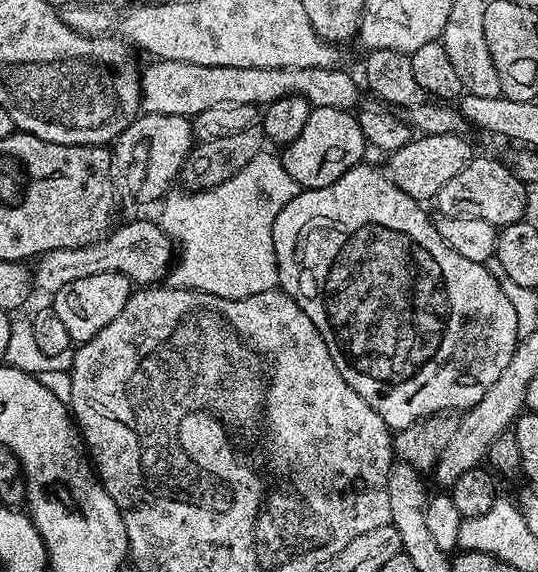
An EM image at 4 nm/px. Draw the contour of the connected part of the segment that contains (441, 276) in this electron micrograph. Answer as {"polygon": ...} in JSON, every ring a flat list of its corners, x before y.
{"polygon":[[362,161,353,167,339,181,335,181,326,187,319,189,301,189,287,205,283,205,283,210,279,212,279,217,275,217,273,226,273,240,275,241,275,257,277,258,277,282,280,290,285,291,290,297,297,301,297,304,315,321,315,329,323,337,331,357,335,361,335,369,343,373,343,381,383,417,383,421,388,425,390,432,396,433,407,429,407,425,414,423,416,419,421,419,425,415,433,415,436,411,451,411,454,413,464,413,469,408,475,406,479,401,483,401,483,395,495,381,499,381,499,373,507,369,507,361,515,353,519,336,517,333,517,318,515,317,515,305,503,293,499,281,489,272,488,266,484,263,467,261,451,245,447,245,439,237,437,224,424,211,422,204,416,199,407,197,403,189,399,189,389,180,388,174,377,167,368,167,368,162]]}

